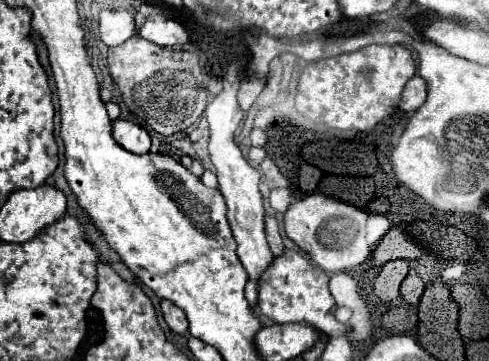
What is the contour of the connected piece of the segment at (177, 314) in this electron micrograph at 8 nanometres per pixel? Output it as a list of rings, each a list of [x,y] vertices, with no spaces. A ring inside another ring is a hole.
[[[162,301],[162,307],[160,309],[162,309],[162,315],[164,315],[168,327],[174,333],[178,333],[178,335],[188,333],[188,319],[186,319],[186,313],[180,307],[176,307],[170,301]]]

